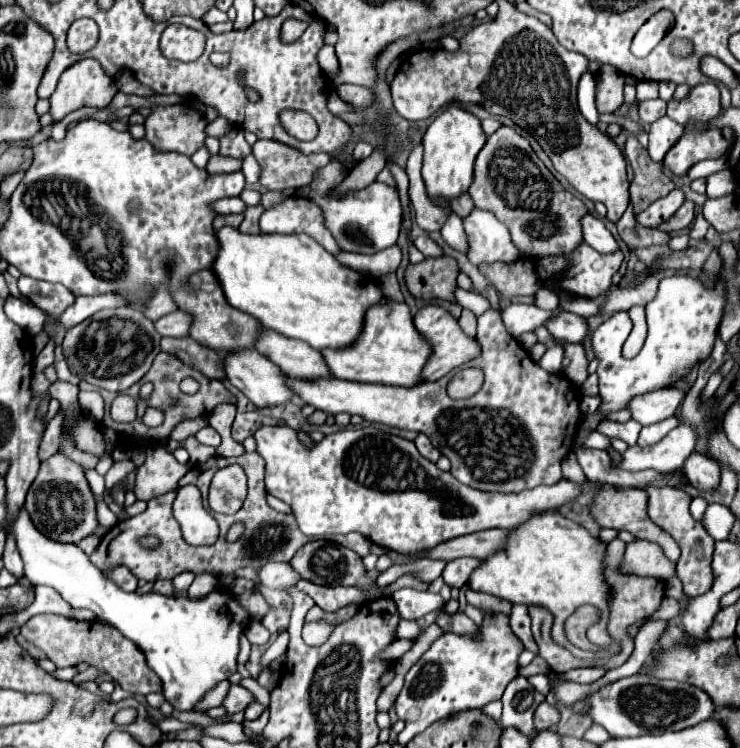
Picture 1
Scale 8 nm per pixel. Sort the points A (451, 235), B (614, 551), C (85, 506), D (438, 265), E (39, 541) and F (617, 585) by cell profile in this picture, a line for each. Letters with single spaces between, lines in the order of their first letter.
A
B F
C
D
E

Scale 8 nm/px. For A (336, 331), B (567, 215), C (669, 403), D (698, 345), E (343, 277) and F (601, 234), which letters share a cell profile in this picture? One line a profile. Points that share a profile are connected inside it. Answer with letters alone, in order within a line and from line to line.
A E
B
C
D
F

